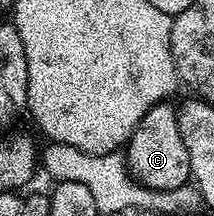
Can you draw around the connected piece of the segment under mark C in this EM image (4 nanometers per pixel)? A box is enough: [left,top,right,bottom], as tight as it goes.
[125,102,190,192]

